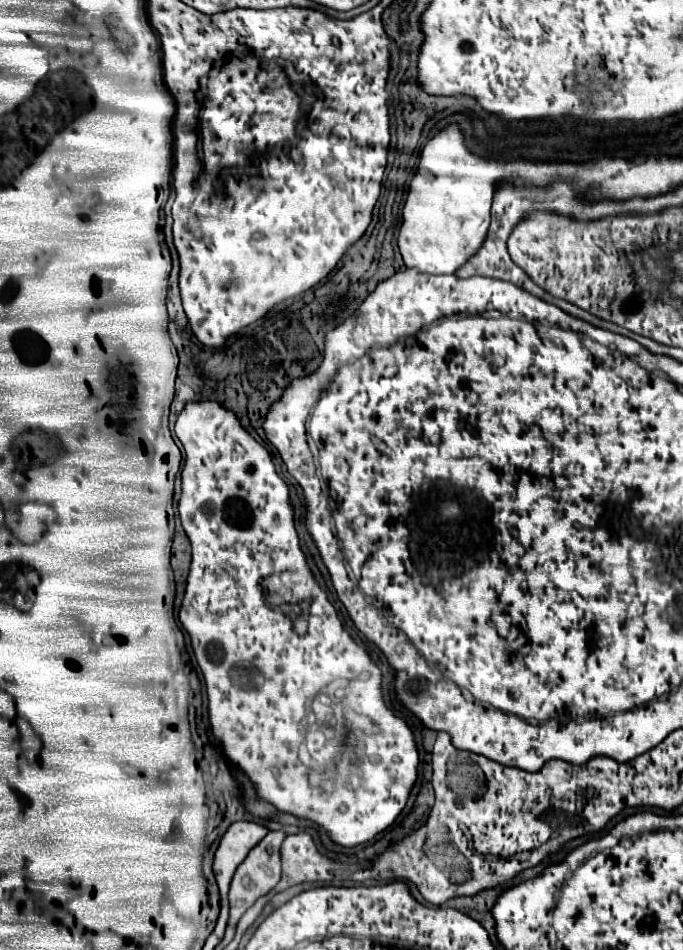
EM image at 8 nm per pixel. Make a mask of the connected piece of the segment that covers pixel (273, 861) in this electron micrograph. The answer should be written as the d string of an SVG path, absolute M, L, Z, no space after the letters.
M284 830L278 832L270 832L258 846L254 846L250 850L250 854L246 856L246 860L242 862L242 866L236 870L232 886L230 886L230 916L234 922L238 922L238 918L260 898L266 896L280 880L282 874L282 862L280 862L280 846L284 842L288 834Z

